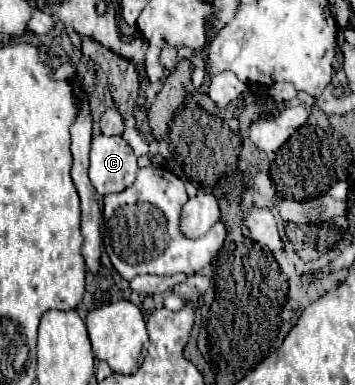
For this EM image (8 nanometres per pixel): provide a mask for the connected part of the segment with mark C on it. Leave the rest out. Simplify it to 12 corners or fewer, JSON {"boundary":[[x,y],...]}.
{"boundary":[[96,134],[90,182],[98,194],[136,180],[136,154],[122,136]]}

